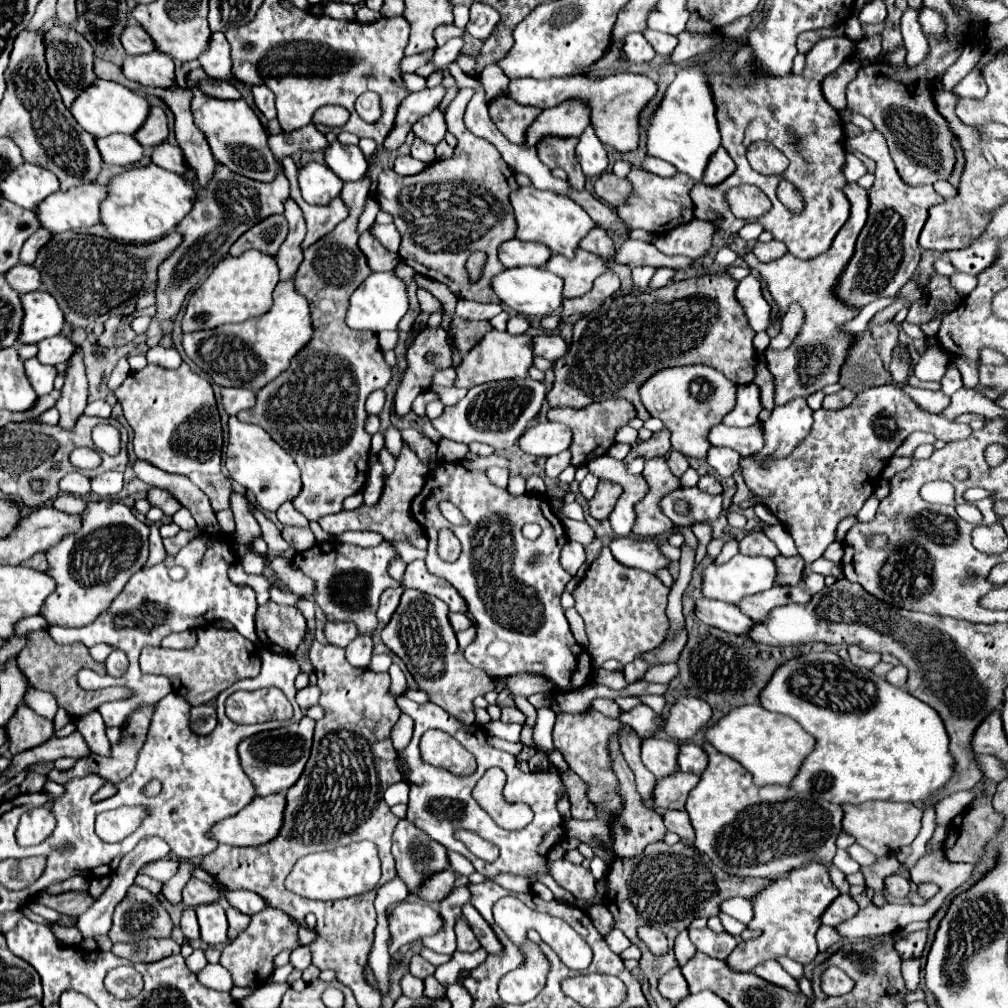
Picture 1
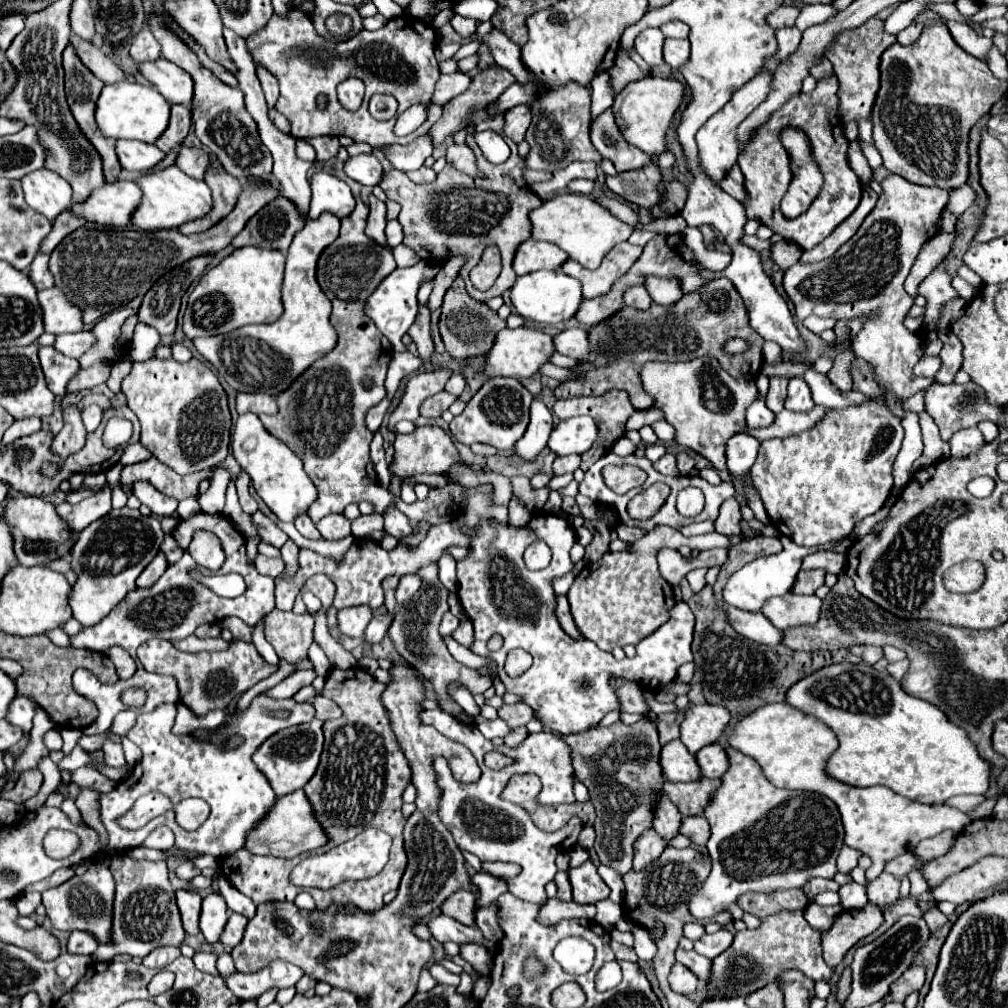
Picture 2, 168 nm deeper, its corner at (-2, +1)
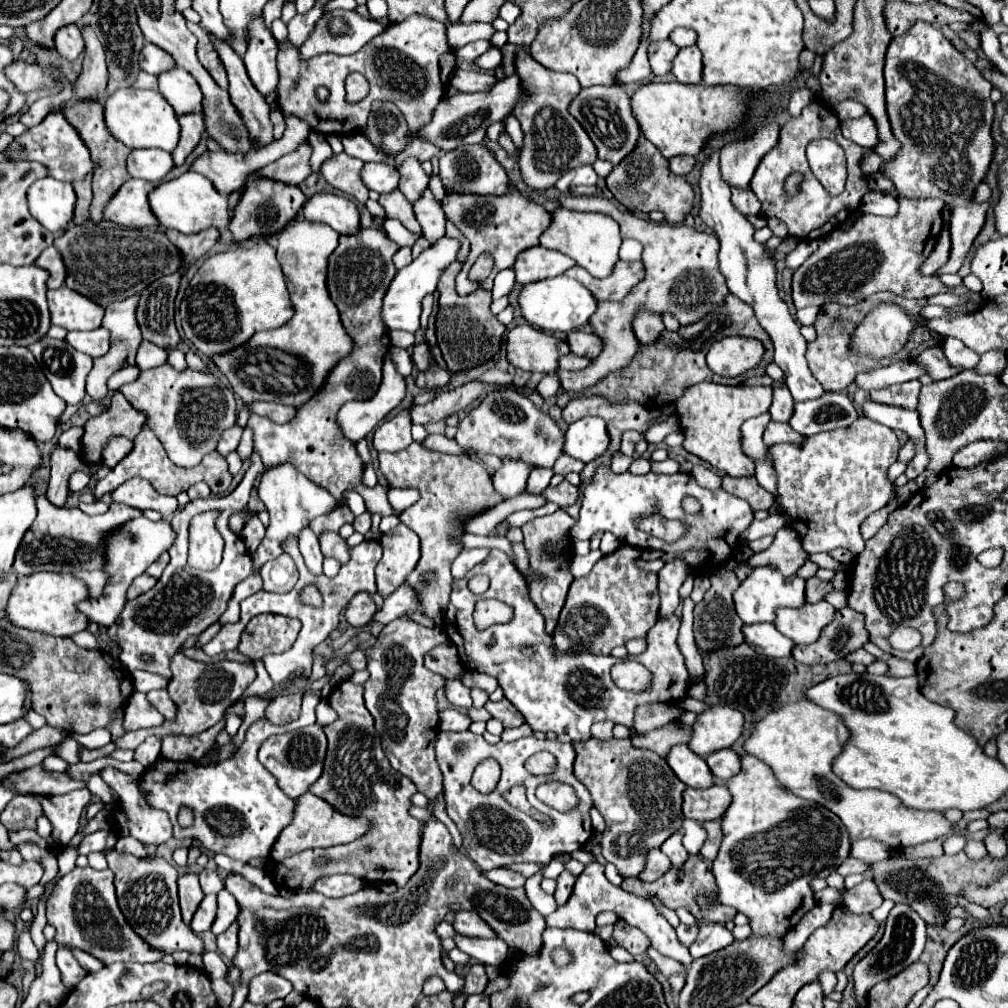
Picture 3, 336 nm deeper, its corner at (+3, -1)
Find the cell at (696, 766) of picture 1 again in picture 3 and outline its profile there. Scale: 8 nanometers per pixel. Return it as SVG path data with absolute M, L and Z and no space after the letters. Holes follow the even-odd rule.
M733 749L715 751L705 761L707 761L711 773L721 781L729 781L735 773L741 771L741 757Z

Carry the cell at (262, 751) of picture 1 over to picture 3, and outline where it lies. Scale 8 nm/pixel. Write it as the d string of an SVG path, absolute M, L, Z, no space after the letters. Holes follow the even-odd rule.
M309 725L299 731L291 731L285 735L275 735L269 737L261 749L259 749L259 761L263 767L273 773L279 781L279 787L293 799L301 797L303 793L309 791L309 785L317 781L323 773L323 761L325 761L325 751L327 751L327 739L323 733L321 725Z

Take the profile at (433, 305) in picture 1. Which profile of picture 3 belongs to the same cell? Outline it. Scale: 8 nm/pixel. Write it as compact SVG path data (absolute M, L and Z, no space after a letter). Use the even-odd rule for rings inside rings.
M451 263L445 273L439 279L439 313L437 313L437 341L443 353L443 359L447 361L447 367L451 373L467 371L471 367L477 367L481 363L487 363L493 359L501 349L501 337L505 331L505 325L497 321L497 317L491 313L491 291L477 289L467 297L459 297L455 291L455 277L461 271L461 263ZM469 317L471 317L471 333L469 333Z

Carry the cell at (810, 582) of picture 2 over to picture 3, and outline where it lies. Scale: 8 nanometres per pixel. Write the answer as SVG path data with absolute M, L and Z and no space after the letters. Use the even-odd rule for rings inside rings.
M817 577L807 579L807 603L819 603L825 599L825 593L831 593L833 585Z

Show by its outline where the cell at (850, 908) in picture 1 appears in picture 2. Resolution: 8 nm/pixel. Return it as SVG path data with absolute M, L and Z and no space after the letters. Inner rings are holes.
M812 903L806 909L806 921L816 929L816 931L826 931L826 927L830 927L830 923L834 923L834 919L844 911L842 905L830 905L830 907L822 907Z

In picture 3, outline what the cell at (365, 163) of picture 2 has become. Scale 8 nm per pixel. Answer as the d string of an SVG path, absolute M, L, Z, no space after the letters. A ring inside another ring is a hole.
M365 163L361 177L363 183L377 193L391 193L399 187L397 169L391 163Z

